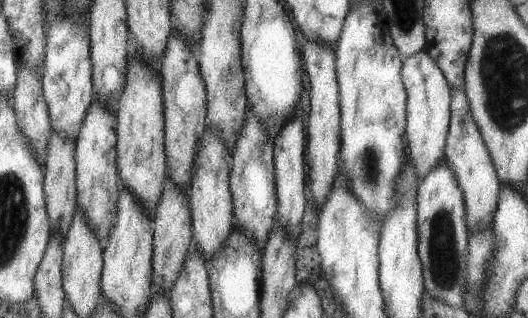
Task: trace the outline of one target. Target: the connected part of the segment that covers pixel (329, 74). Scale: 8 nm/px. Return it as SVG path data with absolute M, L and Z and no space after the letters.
M307 42L303 48L303 64L309 76L309 114L307 114L307 134L305 138L305 152L307 152L307 178L309 190L315 196L319 208L329 196L333 188L333 180L339 168L338 152L339 140L339 104L337 104L337 81L335 76L335 57L333 45L320 45Z

